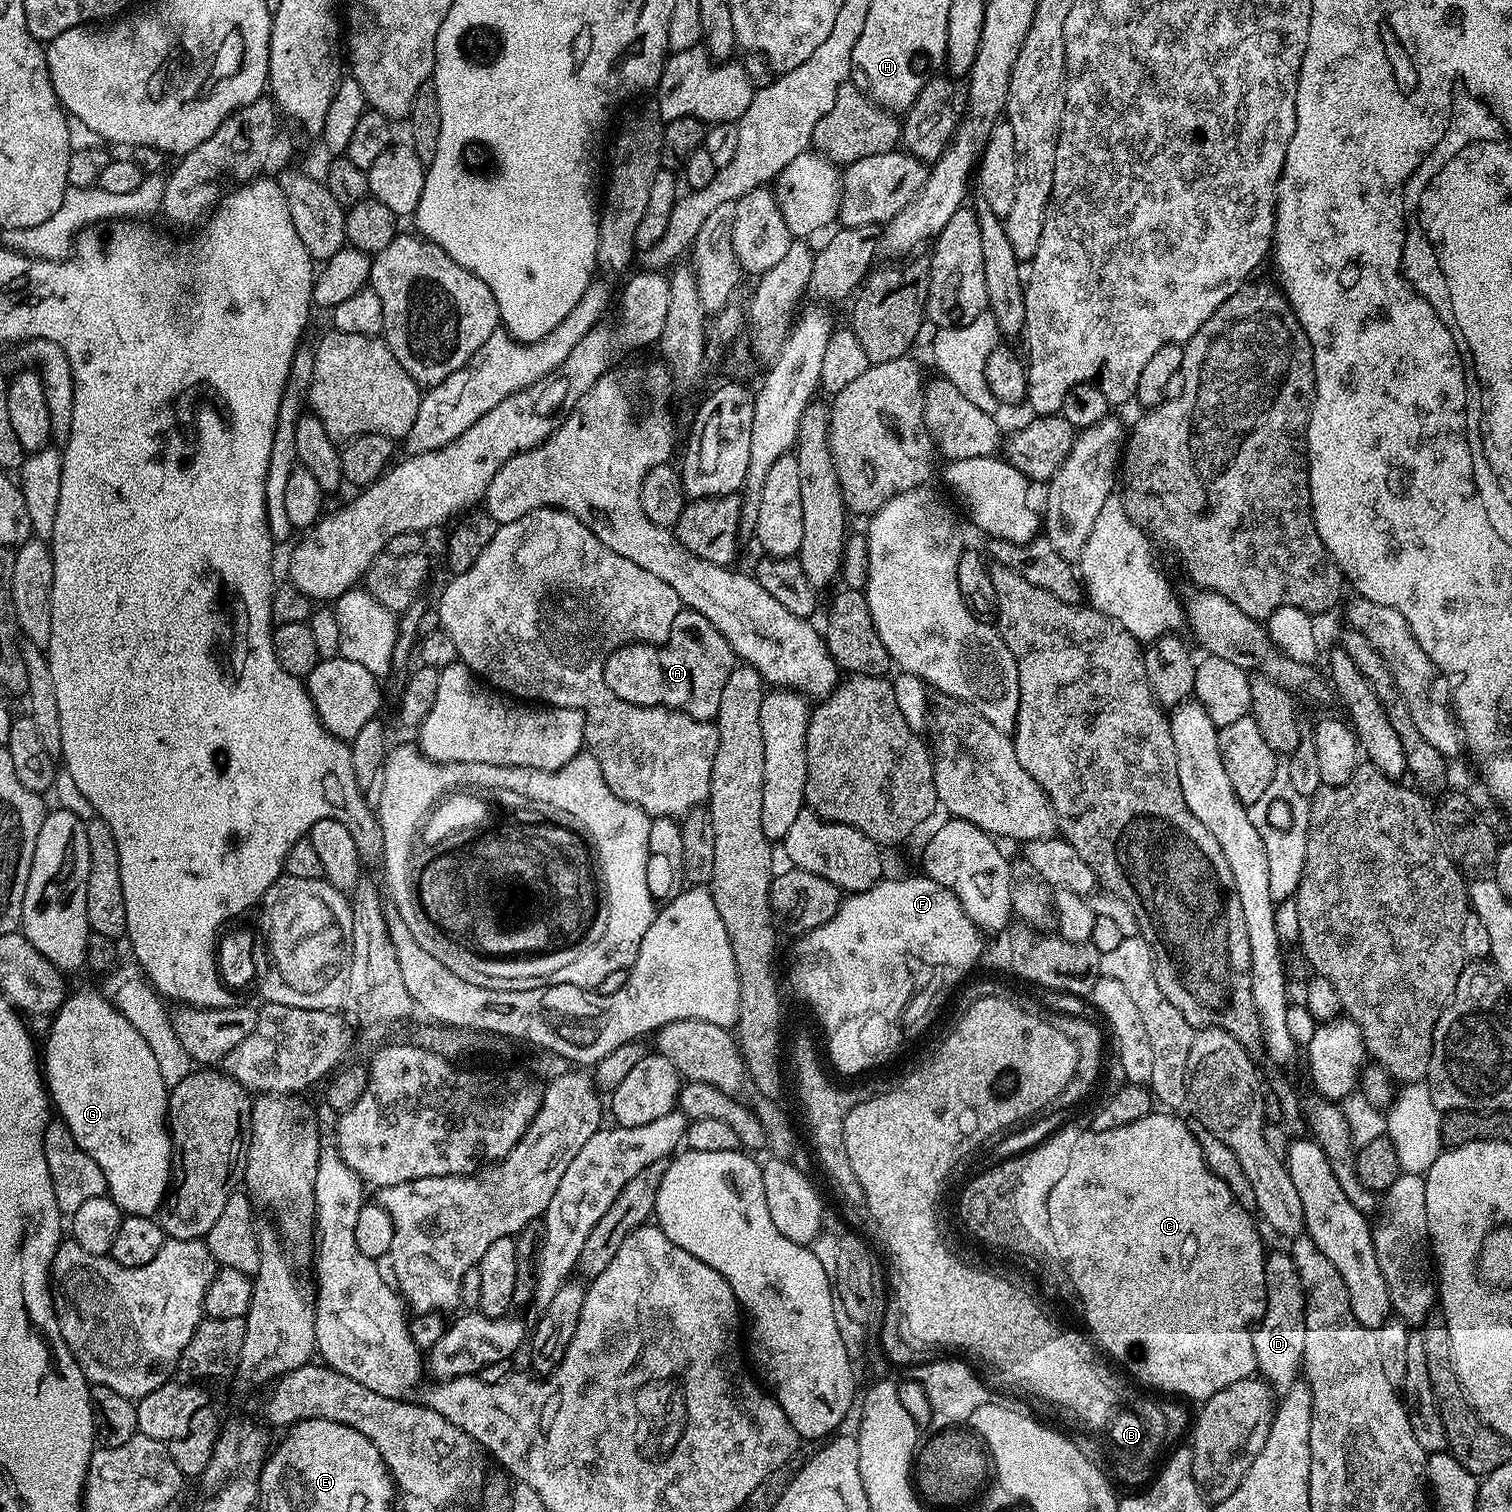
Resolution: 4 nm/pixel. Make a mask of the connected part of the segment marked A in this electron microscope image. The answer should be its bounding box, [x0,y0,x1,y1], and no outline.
[604,607,738,721]

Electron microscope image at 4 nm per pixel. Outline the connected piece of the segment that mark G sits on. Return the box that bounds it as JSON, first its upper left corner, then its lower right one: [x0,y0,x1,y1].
[42,988,172,1217]

